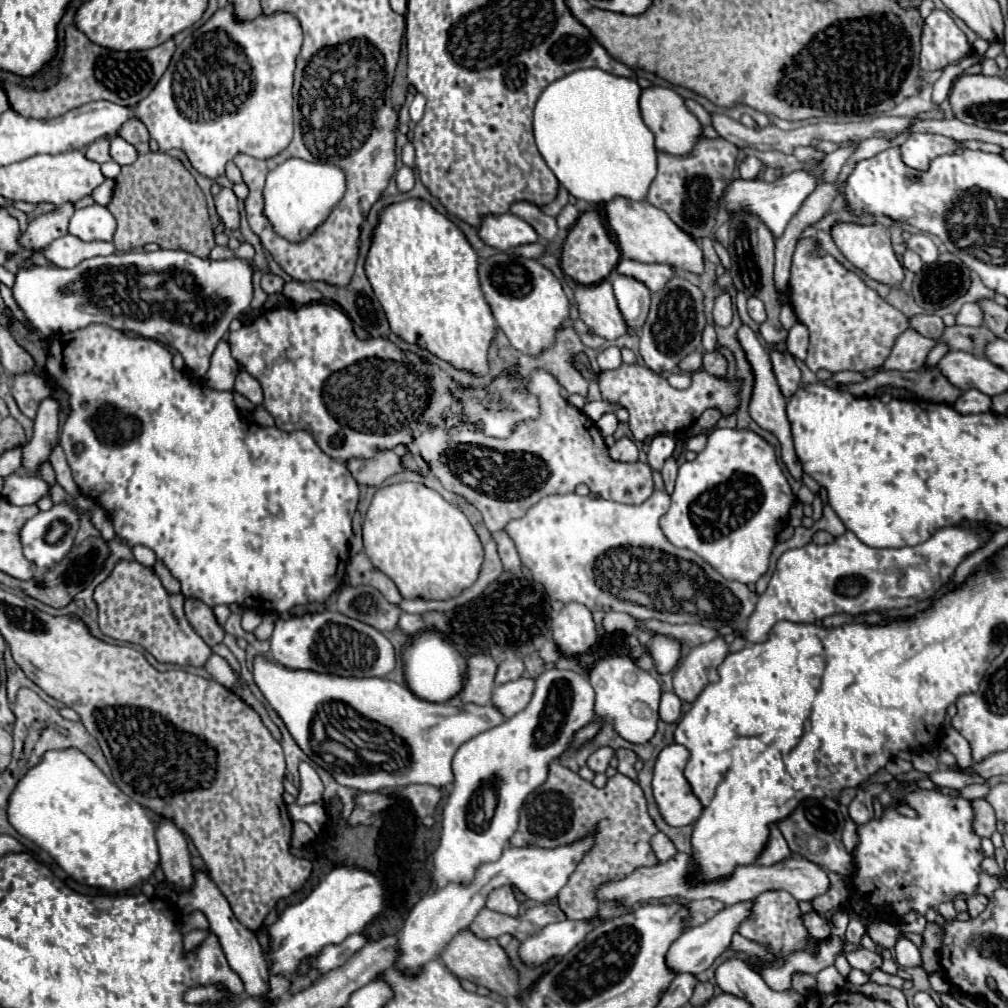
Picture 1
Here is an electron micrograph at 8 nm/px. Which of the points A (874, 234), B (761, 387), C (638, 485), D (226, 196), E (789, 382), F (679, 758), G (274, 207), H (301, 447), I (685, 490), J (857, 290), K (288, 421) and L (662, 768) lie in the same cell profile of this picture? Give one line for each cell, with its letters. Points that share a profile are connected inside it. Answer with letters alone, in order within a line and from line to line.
A
B
C
D
E
F L
G
H
I
J
K

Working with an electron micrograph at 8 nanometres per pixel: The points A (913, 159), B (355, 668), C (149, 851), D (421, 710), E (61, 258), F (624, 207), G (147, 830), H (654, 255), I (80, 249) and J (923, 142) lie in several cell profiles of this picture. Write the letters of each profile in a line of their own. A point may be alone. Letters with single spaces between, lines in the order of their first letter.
A J
B
C G
D
E I
F H

